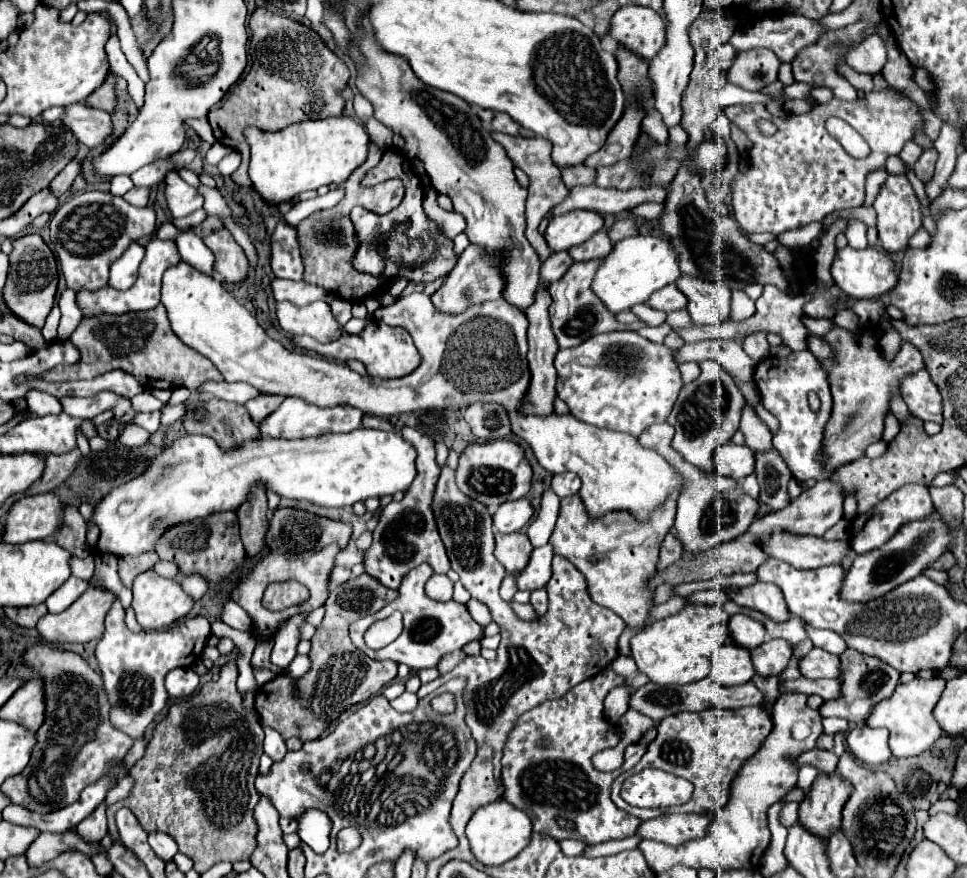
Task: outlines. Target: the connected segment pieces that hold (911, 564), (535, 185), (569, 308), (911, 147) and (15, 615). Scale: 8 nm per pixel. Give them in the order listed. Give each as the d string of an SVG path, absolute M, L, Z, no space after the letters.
M937 512L933 514L933 520L919 520L917 524L911 524L909 528L901 528L901 532L893 536L893 540L885 544L885 548L877 548L877 552L867 552L865 556L855 558L853 566L843 578L841 598L845 602L865 604L869 600L885 596L885 592L921 574L921 570L925 570L943 552L949 552L949 542L951 538Z
M491 132L491 136L493 136L495 142L499 142L505 148L507 156L511 158L511 162L529 176L531 184L529 184L529 198L527 198L527 232L525 234L527 234L527 240L531 242L531 246L535 248L539 260L545 262L551 256L551 252L549 252L545 240L541 238L541 234L537 232L537 226L539 226L541 218L553 206L561 204L569 196L569 190L565 188L565 184L561 180L561 172L557 168L553 168L551 144L549 144L549 140L539 138L539 136L537 138L523 138L523 136L509 136L509 134L501 134L501 132Z
M601 260L575 262L561 280L557 280L549 286L549 294L553 300L549 306L549 318L551 318L551 326L553 326L559 348L571 348L595 334L601 334L601 332L613 332L613 330L621 330L621 328L635 330L635 324L633 326L617 324L613 314L607 312L607 308L601 304L601 300L597 300L597 296L593 296L593 292L589 290L589 284L593 280L593 272L597 270L599 262Z
M913 140L911 142L907 142L905 146L903 146L903 150L899 152L899 158L905 162L905 164L915 164L915 160L919 158L919 154L921 154L921 146L917 146Z
M39 604L33 608L5 608L5 616L21 628L35 628L37 620L47 614L47 606Z

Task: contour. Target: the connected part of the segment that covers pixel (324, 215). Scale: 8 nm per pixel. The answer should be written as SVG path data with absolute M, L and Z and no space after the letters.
M345 192L345 198L337 206L315 212L305 220L301 220L297 226L297 238L305 260L305 276L303 276L305 282L321 286L323 290L347 302L363 302L367 296L377 296L385 292L391 280L387 280L387 276L371 276L367 272L359 272L353 266L353 258L359 248L353 222L349 218L353 206L357 206L357 198L353 198L353 192Z

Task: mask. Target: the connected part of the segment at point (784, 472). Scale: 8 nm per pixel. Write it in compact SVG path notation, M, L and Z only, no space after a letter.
M775 448L755 452L755 474L761 486L759 500L771 510L785 508L789 504L787 482L791 480L791 472Z

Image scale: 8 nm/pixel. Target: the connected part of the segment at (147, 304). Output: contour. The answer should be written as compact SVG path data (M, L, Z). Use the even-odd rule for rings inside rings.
M151 238L145 246L145 258L139 266L139 276L137 282L129 290L115 290L111 286L101 288L101 292L77 292L77 302L83 310L83 314L97 314L97 312L109 312L109 314L121 314L121 312L141 312L141 310L151 310L153 306L159 304L159 292L161 292L161 278L167 268L175 266L181 262L179 250L175 240L159 240Z

